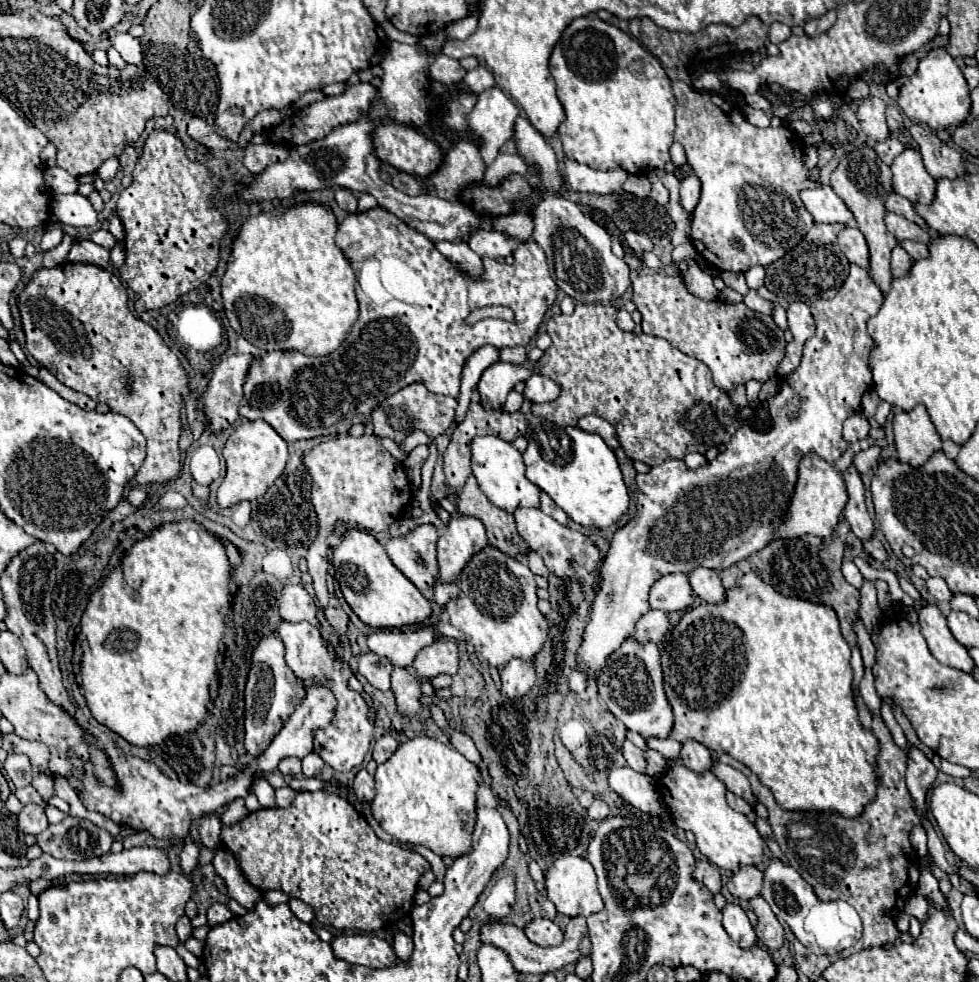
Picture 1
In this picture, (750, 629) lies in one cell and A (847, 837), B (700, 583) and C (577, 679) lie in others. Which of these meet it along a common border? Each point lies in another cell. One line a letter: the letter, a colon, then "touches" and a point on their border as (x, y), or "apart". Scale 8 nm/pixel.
A: touches (824, 810)
B: touches (716, 603)
C: apart

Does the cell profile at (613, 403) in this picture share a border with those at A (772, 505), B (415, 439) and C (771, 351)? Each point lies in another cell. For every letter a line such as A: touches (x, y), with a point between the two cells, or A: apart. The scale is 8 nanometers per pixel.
A: touches (666, 460)
B: apart
C: touches (689, 356)

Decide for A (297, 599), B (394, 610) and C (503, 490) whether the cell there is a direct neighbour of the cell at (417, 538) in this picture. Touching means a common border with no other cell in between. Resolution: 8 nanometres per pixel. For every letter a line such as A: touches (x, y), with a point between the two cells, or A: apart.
A: apart
B: touches (402, 572)
C: apart

